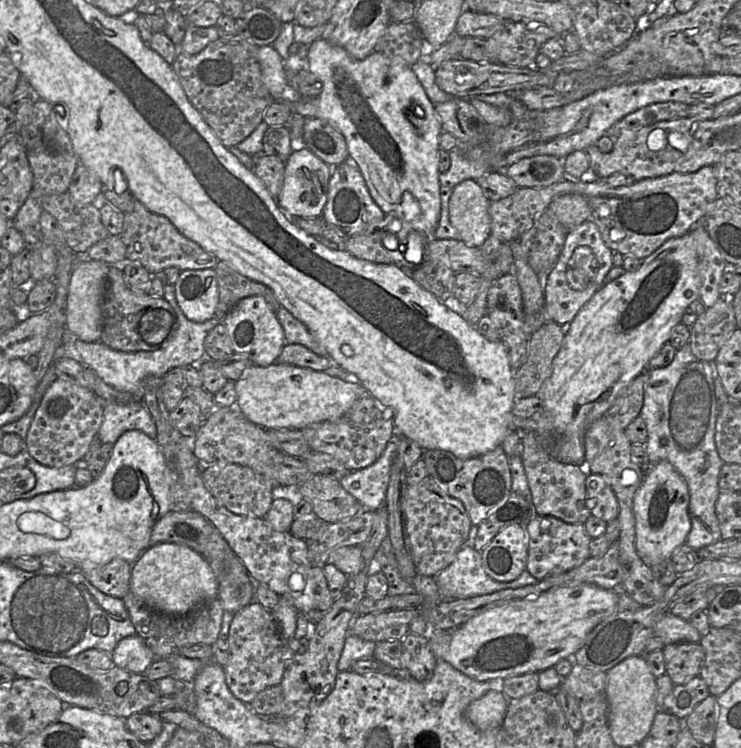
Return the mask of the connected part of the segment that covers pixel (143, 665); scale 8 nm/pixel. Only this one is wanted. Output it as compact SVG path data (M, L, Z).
M138 635L122 639L111 654L114 666L143 674L156 660L155 655Z

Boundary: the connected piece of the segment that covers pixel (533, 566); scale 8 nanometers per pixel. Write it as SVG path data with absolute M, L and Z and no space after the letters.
M535 515L527 525L527 534L527 570L539 581L576 568L591 557L592 538L587 534L584 524L570 524L553 516Z

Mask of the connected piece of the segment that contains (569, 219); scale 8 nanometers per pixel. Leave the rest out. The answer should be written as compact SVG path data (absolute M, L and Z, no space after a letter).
M575 194L556 197L548 209L568 231L589 220L591 215L586 199Z

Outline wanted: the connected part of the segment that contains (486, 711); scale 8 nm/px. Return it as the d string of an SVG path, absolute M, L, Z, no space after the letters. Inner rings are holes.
M490 690L468 705L465 716L480 730L498 730L505 719L508 705L509 700L502 691Z

